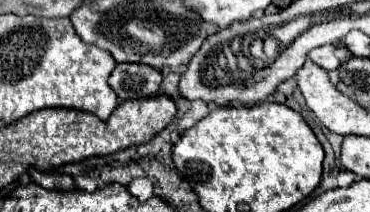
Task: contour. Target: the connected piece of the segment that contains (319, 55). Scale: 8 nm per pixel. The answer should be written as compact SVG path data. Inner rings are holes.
M321 45L321 47L317 47L317 49L313 49L309 53L309 57L317 65L321 65L323 69L327 69L327 71L339 71L339 67L341 67L341 59L335 55L335 47L333 45Z

